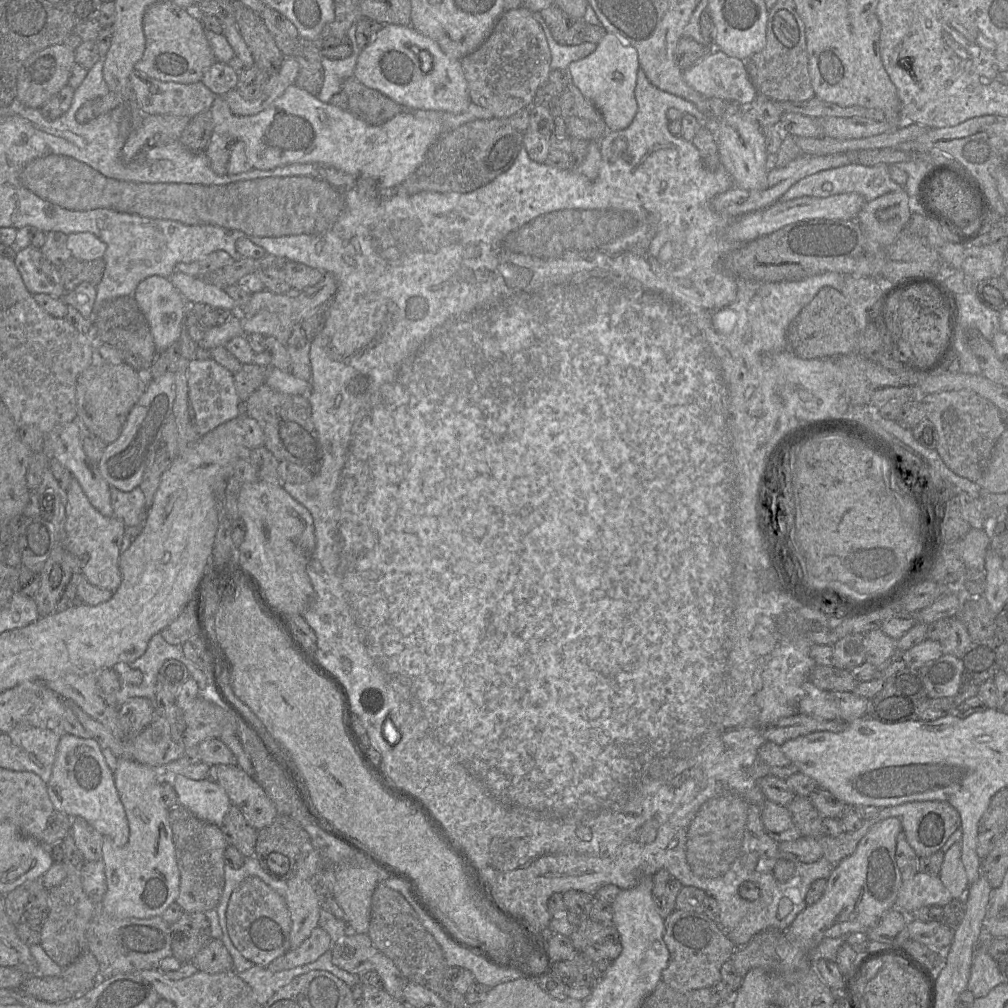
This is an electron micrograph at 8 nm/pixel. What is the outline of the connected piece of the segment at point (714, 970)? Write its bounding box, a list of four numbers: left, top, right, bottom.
[661,909,737,994]

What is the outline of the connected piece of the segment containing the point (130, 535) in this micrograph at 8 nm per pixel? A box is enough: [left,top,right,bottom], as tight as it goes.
[110,487,147,554]

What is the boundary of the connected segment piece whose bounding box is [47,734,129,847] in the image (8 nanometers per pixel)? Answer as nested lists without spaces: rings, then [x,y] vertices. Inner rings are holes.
[[[70,734],[61,737],[51,778],[47,783],[47,792],[55,811],[72,818],[81,817],[103,837],[111,838],[115,846],[126,845],[129,826],[125,810],[115,786],[114,773],[107,765],[95,739]]]

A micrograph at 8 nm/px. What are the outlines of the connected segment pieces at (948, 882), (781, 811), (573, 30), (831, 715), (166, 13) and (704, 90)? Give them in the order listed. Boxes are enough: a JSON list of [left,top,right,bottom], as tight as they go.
[[938,842,970,899],[761,800,802,843],[540,3,584,46],[798,681,839,720],[135,1,217,84],[683,50,757,107]]

